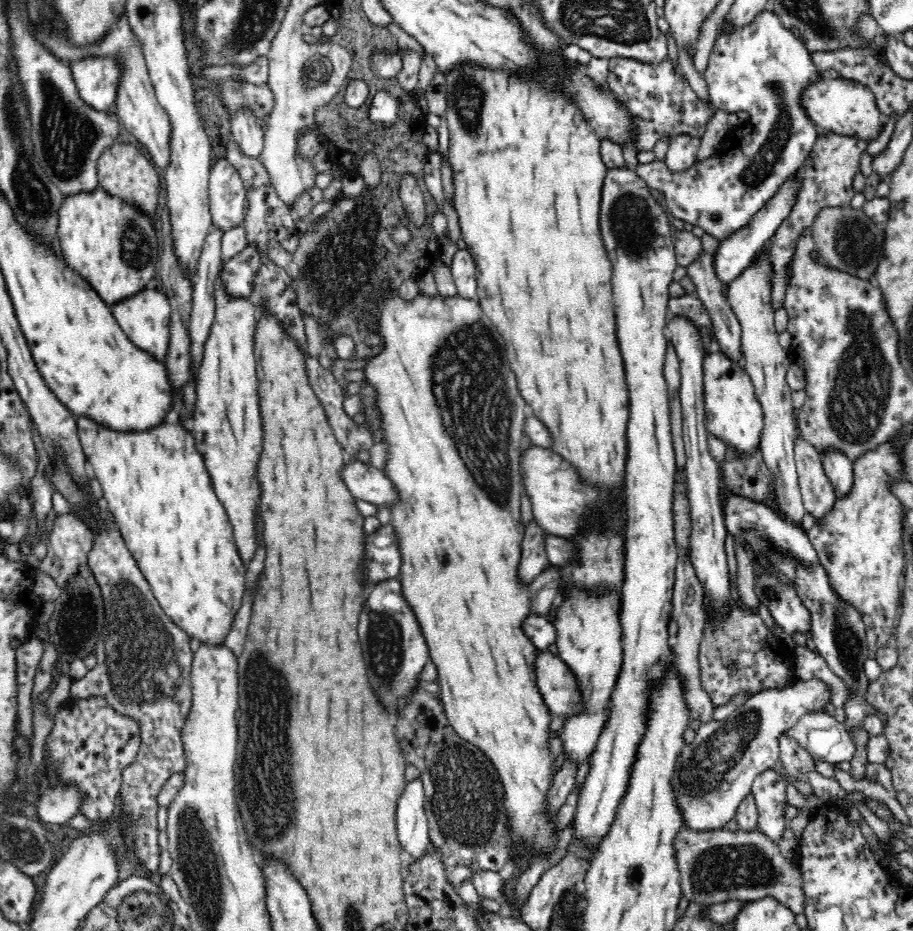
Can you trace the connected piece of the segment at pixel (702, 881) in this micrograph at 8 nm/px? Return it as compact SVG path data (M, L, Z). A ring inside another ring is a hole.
M682 828L674 836L674 856L677 859L680 874L681 896L698 905L722 904L729 900L751 902L764 897L772 897L787 906L795 915L803 912L804 891L802 891L802 874L793 868L791 861L786 860L780 853L776 843L772 843L762 831L755 833L736 832L720 829L708 832L694 832Z

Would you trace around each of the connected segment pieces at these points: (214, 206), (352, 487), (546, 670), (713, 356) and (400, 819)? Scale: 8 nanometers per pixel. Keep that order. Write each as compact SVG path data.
M226 158L219 159L211 168L209 176L209 211L212 227L220 229L222 234L242 226L246 212L246 197L242 179Z
M347 460L340 470L340 479L355 499L387 507L396 500L392 481L384 475L382 469L370 463Z
M538 650L536 660L534 660L534 673L536 673L536 687L538 687L538 691L540 691L542 699L544 699L544 704L549 708L550 712L554 712L554 714L558 714L562 718L570 716L570 714L576 714L582 708L576 677L558 655L554 655L548 650Z
M710 353L703 360L704 427L720 439L726 450L736 451L740 460L751 457L761 444L763 412L745 369L722 353Z
M420 778L407 784L396 809L397 837L402 851L410 855L410 865L424 858L431 844L428 817L424 809L425 791Z

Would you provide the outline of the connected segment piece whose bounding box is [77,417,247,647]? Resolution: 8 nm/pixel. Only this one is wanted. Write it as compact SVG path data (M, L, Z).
M88 417L77 418L77 425L78 439L80 439L86 460L90 462L94 469L94 479L101 493L101 499L108 512L110 512L114 523L117 525L117 529L120 531L126 543L128 551L130 551L130 554L134 557L136 564L140 566L140 571L142 571L142 574L146 577L154 593L154 597L158 599L162 610L176 623L176 626L180 627L180 629L188 635L188 638L199 640L200 644L204 643L214 647L224 645L232 623L234 622L235 614L239 611L243 603L243 594L246 589L245 574L247 573L247 567L241 559L239 550L235 545L233 527L230 525L228 515L224 510L224 505L218 500L212 479L206 470L204 459L202 459L200 451L196 449L194 435L190 433L190 430L182 429L182 427L180 427L178 423L174 423L174 420L171 418L167 418L166 421L160 423L158 426L145 431L114 431L102 427L102 425L92 421L92 419L88 419Z

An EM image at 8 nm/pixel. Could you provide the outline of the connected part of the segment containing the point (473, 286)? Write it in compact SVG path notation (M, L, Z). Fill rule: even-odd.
M458 250L449 267L457 289L457 295L470 300L477 299L477 270L473 257L466 250Z

